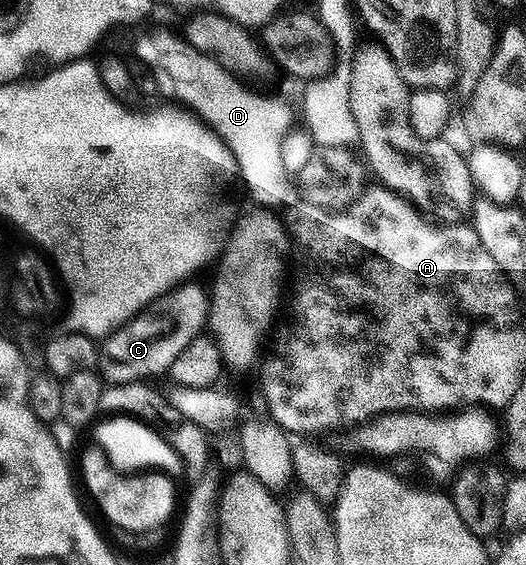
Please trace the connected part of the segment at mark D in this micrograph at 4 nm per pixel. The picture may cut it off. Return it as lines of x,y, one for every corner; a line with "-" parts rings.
151,30
133,42
133,50
134,46
135,58
151,71
162,97
172,98
175,101
172,103
190,111
227,145
229,152
233,152
239,178
242,185
243,182
247,185
253,203
263,208
296,205
291,193
297,189
297,182
281,160
281,146
293,128
291,106
285,99
250,90
216,58
197,52
197,48
176,33

